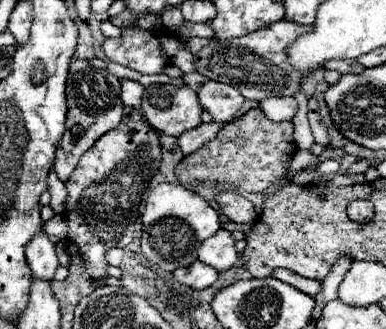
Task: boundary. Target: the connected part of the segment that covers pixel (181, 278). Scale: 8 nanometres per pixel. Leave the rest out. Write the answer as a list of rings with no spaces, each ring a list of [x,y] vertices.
[[[195,261],[189,267],[175,269],[173,277],[179,283],[183,283],[183,285],[187,285],[191,289],[207,289],[217,281],[219,273],[215,273],[215,269],[211,269],[209,265],[203,265],[201,261]]]

